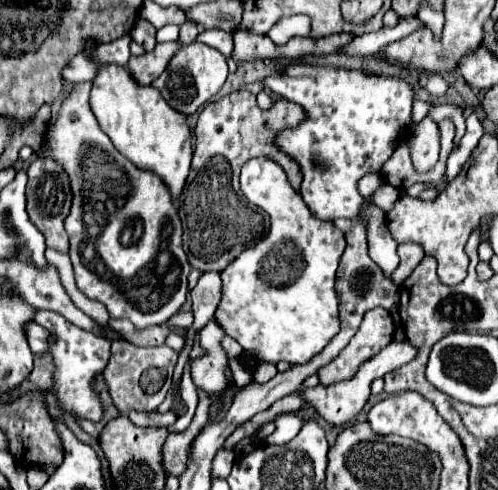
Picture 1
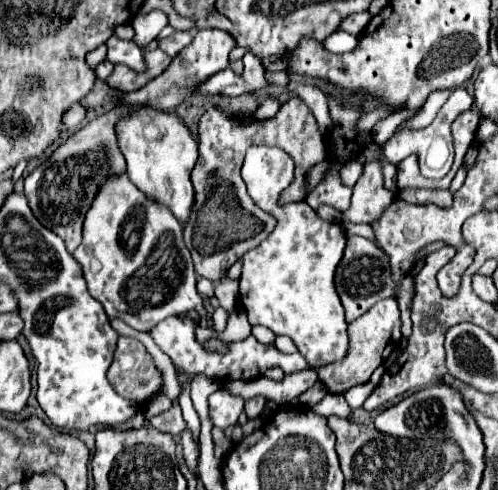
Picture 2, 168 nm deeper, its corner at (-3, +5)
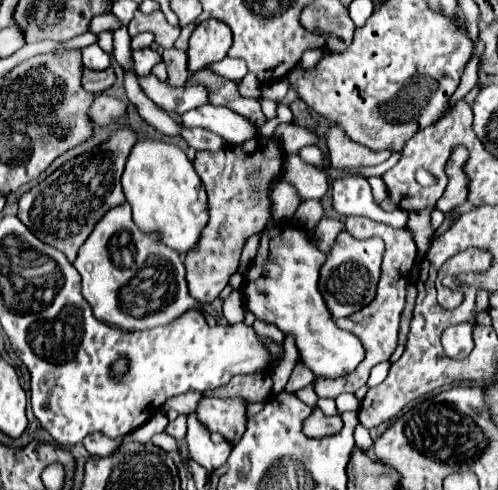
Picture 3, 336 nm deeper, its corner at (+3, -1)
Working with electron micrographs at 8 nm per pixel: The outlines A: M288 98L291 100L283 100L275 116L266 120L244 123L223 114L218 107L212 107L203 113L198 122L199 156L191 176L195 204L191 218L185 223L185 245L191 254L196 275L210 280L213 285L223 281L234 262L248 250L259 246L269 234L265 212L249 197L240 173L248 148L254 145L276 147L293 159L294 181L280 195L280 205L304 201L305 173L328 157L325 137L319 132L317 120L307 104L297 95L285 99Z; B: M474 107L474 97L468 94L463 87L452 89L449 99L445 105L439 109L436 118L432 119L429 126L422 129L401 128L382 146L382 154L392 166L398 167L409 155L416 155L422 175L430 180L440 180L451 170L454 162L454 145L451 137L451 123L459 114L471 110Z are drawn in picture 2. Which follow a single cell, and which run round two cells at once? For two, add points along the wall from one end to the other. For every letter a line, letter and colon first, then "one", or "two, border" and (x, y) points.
A: one
B: one

